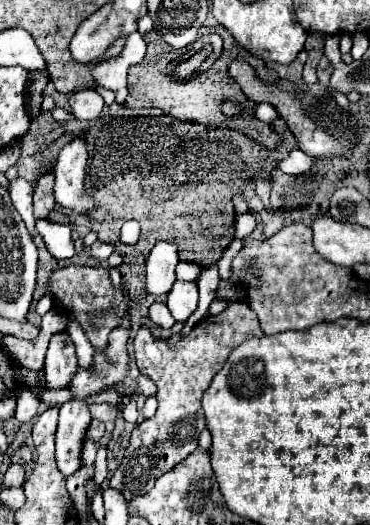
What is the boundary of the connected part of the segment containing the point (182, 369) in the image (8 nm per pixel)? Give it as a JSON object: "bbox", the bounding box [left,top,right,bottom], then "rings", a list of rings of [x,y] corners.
{"bbox":[110,301,262,501],"rings":[[[230,301],[222,313],[204,317],[188,337],[172,347],[168,347],[166,341],[156,341],[148,329],[138,331],[134,339],[134,357],[140,373],[148,375],[158,387],[158,411],[152,419],[144,419],[132,431],[126,453],[110,479],[112,489],[118,489],[126,501],[134,495],[148,493],[162,473],[174,469],[198,447],[198,435],[206,427],[200,405],[202,393],[208,389],[218,369],[222,369],[230,351],[242,341],[260,335],[262,329],[258,317],[254,317],[252,309],[244,301]]]}

